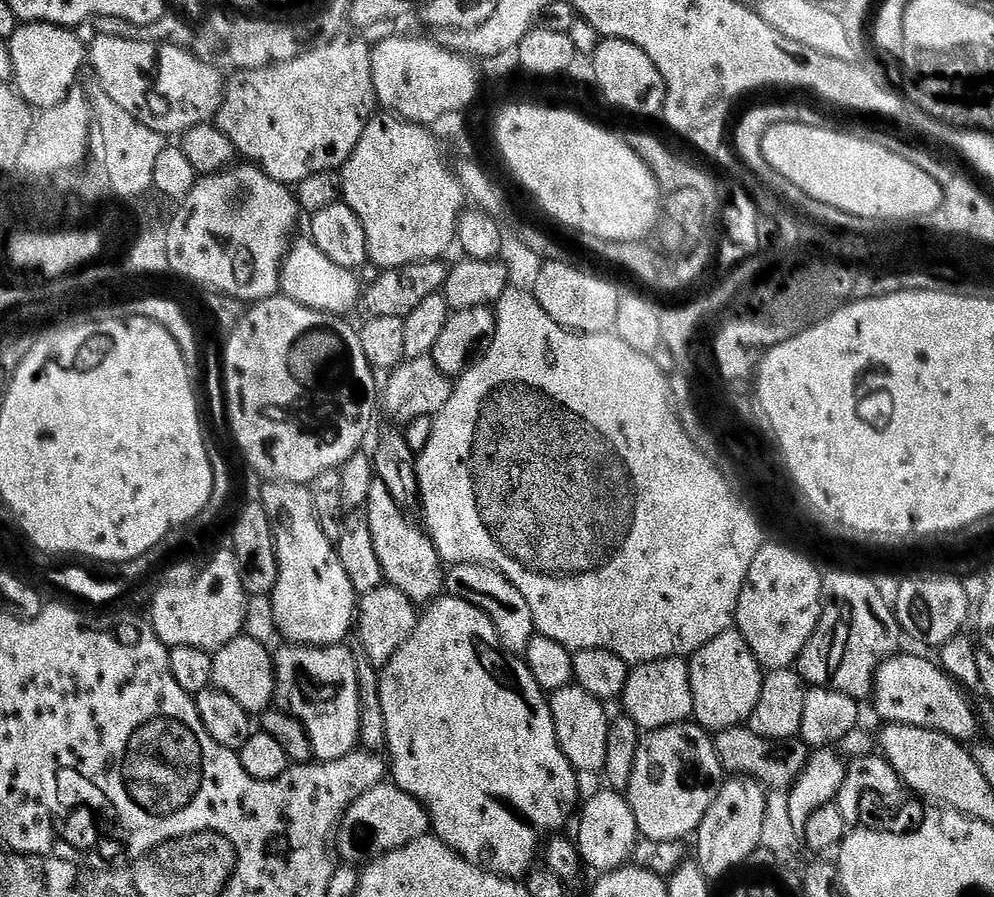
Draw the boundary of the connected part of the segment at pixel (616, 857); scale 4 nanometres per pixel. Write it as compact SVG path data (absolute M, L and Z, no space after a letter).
M611 790L603 791L596 792L589 800L587 797L583 801L578 812L580 825L574 833L576 848L580 852L581 860L591 871L593 868L596 874L613 872L616 868L625 867L632 857L632 850L638 839L634 810L630 810L627 795Z

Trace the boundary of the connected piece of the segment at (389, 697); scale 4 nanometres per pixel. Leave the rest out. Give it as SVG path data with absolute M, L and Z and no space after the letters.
M444 594L423 609L414 634L410 634L410 638L406 638L406 642L398 646L398 654L394 654L394 658L390 658L390 662L379 669L379 673L382 715L386 717L388 739L386 759L390 765L391 783L406 790L406 794L410 794L418 803L424 805L424 809L428 811L431 831L443 844L450 846L450 850L454 850L471 864L491 870L495 875L509 878L527 877L530 869L537 863L542 841L563 829L560 827L567 822L572 811L572 815L577 811L582 800L581 777L566 758L566 754L562 754L558 738L554 734L554 718L550 714L549 697L544 689L538 686L538 682L534 682L534 674L530 674L528 665L517 653L508 652L506 646L502 646L498 630L494 630L494 622L490 622L490 618L485 612L478 610L478 606L462 598Z

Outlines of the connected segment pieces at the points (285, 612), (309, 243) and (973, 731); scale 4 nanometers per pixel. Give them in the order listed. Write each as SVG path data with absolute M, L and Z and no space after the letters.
M274 480L263 486L258 502L270 518L278 554L278 582L271 597L281 637L288 644L305 644L307 648L343 645L354 628L358 594L350 586L334 541L322 534L308 485Z
M296 238L291 241L288 255L284 257L284 265L280 267L280 292L283 295L310 310L347 317L348 312L357 311L361 291L359 275L351 268L330 262L330 258L318 250L311 238Z
M904 655L889 656L876 671L876 684L872 687L870 700L876 703L881 721L934 730L961 742L975 741L978 736L977 709L973 701L964 697L967 695L960 685L944 673L935 659Z

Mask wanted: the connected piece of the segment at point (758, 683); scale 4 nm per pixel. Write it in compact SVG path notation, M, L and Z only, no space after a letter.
M729 630L706 642L706 646L692 653L688 669L695 723L712 734L747 725L750 714L754 714L754 706L758 706L758 694L762 694L766 672L754 658L750 646L746 646L746 638L742 638L740 632Z

